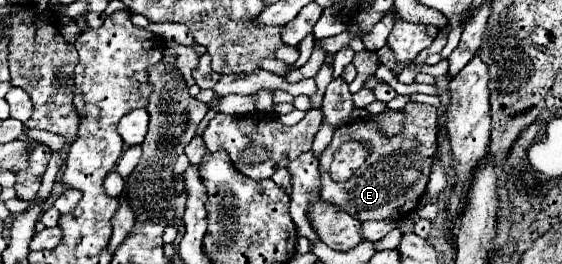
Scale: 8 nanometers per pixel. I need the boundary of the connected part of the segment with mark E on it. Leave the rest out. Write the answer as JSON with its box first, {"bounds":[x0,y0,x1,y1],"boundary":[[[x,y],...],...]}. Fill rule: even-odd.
{"bounds":[320,103,438,221],"boundary":[[[408,103],[404,109],[404,127],[398,135],[384,135],[380,133],[374,119],[364,123],[352,123],[342,125],[334,131],[334,139],[326,153],[320,157],[320,197],[324,201],[330,201],[346,213],[350,213],[358,221],[370,221],[370,219],[402,219],[408,217],[416,207],[420,197],[426,191],[430,165],[434,161],[434,153],[438,149],[436,135],[438,135],[438,111],[434,105],[422,105],[422,103]],[[346,141],[364,141],[372,147],[370,157],[366,163],[354,173],[354,177],[346,183],[336,183],[330,179],[328,167],[330,157],[338,151],[338,147]]]}

